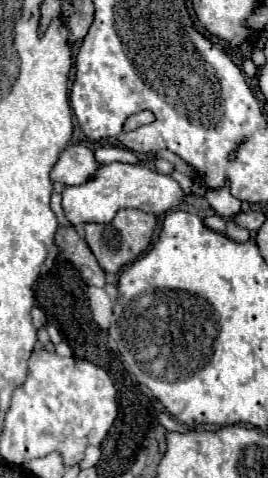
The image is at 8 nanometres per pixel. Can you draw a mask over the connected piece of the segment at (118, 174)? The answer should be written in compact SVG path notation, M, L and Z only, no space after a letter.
M104 164L98 168L96 176L88 180L82 186L68 186L62 192L62 208L66 218L74 226L82 226L88 222L108 224L116 216L118 210L126 206L136 206L148 214L164 214L174 210L178 204L186 200L188 192L182 190L182 186L168 174L160 174L156 170L150 170L146 166L134 166L134 164Z

